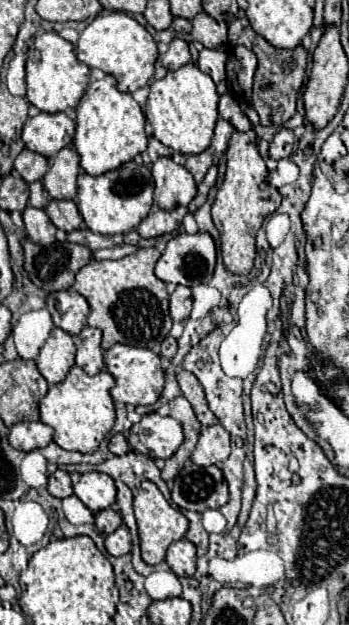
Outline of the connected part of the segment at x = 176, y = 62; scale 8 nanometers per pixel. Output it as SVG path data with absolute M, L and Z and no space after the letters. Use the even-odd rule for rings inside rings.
M173 39L169 43L169 51L161 57L161 63L167 71L175 71L183 65L187 65L191 61L191 55L189 55L189 47L183 39Z

